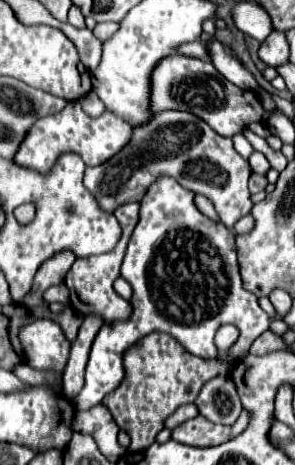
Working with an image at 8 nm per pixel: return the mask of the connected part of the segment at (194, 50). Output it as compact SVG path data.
M194 41L194 43L186 43L186 45L182 45L180 49L178 49L180 53L184 53L184 55L188 55L188 57L198 57L198 59L202 59L202 61L210 61L210 53L208 53L208 47L202 43L202 41Z

